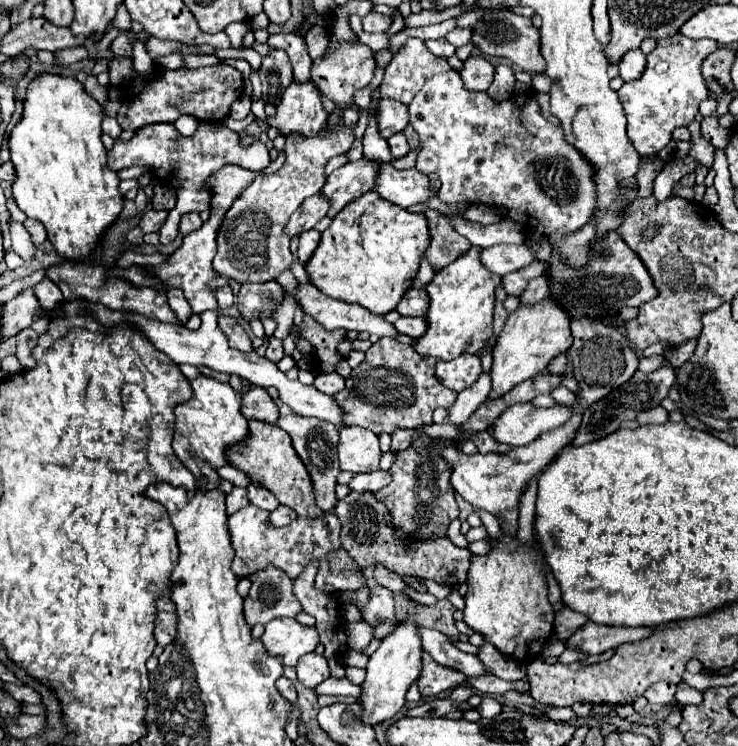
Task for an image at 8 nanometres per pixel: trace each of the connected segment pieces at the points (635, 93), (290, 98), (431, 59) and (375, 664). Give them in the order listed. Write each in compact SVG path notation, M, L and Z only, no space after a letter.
M675 33L667 39L659 39L657 47L647 55L645 71L639 79L623 83L617 91L627 115L627 135L639 155L651 155L661 151L677 127L687 127L699 113L699 103L709 97L705 77L701 75L701 63L719 45L711 39L689 39Z
M293 81L277 105L277 115L269 117L267 121L273 127L281 129L283 135L301 133L313 137L327 123L327 111L321 99L323 95L317 91L317 85L313 81Z
M411 37L393 55L391 65L385 69L381 97L411 103L427 79L431 79L437 73L445 73L449 69L451 67L445 57L435 57L425 47L425 41Z
M407 617L401 621L393 633L389 633L379 649L369 657L367 665L367 677L361 685L361 705L363 705L363 723L377 725L385 719L391 719L403 705L405 705L405 693L409 685L419 677L421 673L421 633L415 619Z

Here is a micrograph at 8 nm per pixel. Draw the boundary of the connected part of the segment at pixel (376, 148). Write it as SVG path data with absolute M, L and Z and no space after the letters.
M379 87L373 89L373 95L371 95L371 105L367 107L367 113L369 113L369 125L367 125L367 131L363 135L363 155L367 159L373 159L373 161L381 161L381 163L389 163L391 161L391 153L389 153L389 143L381 137L381 133L377 131L377 119L373 119L373 107L377 107L377 99L381 99L377 95Z

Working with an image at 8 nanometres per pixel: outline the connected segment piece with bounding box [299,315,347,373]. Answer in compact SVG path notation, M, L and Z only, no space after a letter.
M305 315L301 325L301 335L307 337L307 341L313 345L313 355L315 355L315 367L319 373L331 373L335 371L335 365L343 361L341 353L337 351L337 345L347 339L345 329L335 329L335 331L325 331L311 315Z

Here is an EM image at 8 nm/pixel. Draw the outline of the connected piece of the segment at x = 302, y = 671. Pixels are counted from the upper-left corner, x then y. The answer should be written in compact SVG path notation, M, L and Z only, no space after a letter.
M307 653L297 663L297 677L303 685L315 689L321 681L329 677L329 665L327 659L317 653Z

